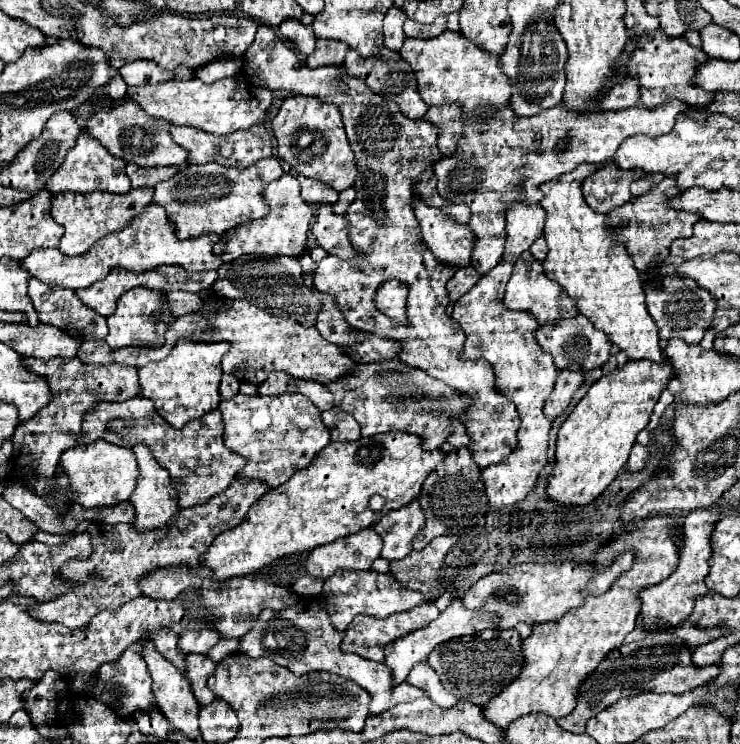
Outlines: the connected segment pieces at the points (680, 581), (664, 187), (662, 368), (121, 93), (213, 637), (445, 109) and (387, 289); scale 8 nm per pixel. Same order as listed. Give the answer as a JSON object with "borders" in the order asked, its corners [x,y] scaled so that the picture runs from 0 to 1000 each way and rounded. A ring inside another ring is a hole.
{"borders":[[[[942,683],[936,685],[923,704],[923,734],[918,739],[918,758],[912,763],[912,769],[899,777],[893,785],[885,785],[874,793],[866,793],[866,839],[864,844],[877,847],[885,844],[888,839],[904,839],[904,841],[915,841],[923,833],[931,831],[931,823],[936,823],[936,812],[939,804],[955,796],[953,788],[953,774],[958,769],[958,747],[961,747],[961,720],[964,720],[964,710],[966,704],[977,696],[977,685],[974,683]]],[[[899,242],[888,250],[880,253],[880,258],[874,258],[872,263],[861,263],[855,266],[850,274],[834,280],[834,285],[823,288],[823,304],[828,304],[834,309],[834,323],[839,328],[845,328],[850,344],[855,347],[855,355],[864,366],[880,366],[888,355],[893,355],[893,349],[901,347],[904,341],[904,331],[909,328],[909,323],[915,320],[931,320],[936,312],[936,301],[947,293],[947,288],[942,285],[926,285],[926,282],[915,282],[904,277],[907,266],[915,266],[915,261],[920,261],[920,255],[909,247],[909,242]],[[839,296],[847,296],[847,304],[836,304]]],[[[850,484],[842,492],[831,495],[828,500],[812,505],[807,513],[801,513],[801,519],[774,548],[774,554],[766,559],[766,565],[755,578],[753,608],[750,608],[753,624],[742,640],[742,656],[739,656],[742,669],[753,677],[796,677],[796,672],[807,669],[845,626],[861,583],[877,570],[882,548],[907,511],[909,511],[907,487],[882,489],[880,484]]],[[[155,99],[147,108],[147,113],[142,116],[145,129],[150,129],[150,134],[155,134],[155,137],[164,137],[169,132],[169,121],[172,121],[172,113],[169,113],[169,108],[161,99]]],[[[255,847],[245,849],[245,874],[250,879],[280,879],[293,863],[299,860],[299,852],[293,847]]],[[[599,140],[599,142],[582,142],[577,151],[580,161],[596,172],[593,183],[593,199],[596,207],[615,204],[620,183],[626,183],[626,148],[620,140]]],[[[520,376],[507,395],[507,411],[515,422],[526,425],[531,433],[553,438],[550,427],[550,398],[553,398],[553,384],[545,382],[542,376]]]]}

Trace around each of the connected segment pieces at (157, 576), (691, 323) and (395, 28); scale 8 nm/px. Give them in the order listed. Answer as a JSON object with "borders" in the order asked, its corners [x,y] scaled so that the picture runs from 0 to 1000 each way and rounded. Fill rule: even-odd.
{"borders":[[[[245,763],[245,769],[204,769],[193,782],[191,793],[201,804],[215,806],[234,806],[247,793],[258,790],[299,790],[304,782],[285,777],[288,766],[274,763],[272,769],[255,769],[253,763]]],[[[888,371],[872,382],[872,398],[874,398],[877,422],[891,441],[893,457],[920,454],[928,462],[947,460],[950,449],[958,441],[958,427],[964,427],[964,414],[966,414],[958,392],[942,387],[936,376],[926,376],[915,371]]],[[[526,13],[520,19],[520,30],[518,30],[518,46],[520,46],[520,62],[526,67],[539,67],[545,54],[547,54],[547,43],[545,43],[545,30],[550,27],[550,22],[545,16],[536,13]]]]}

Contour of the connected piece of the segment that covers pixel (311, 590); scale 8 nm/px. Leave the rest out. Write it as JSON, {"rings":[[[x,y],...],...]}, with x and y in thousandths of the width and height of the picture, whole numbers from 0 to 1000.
{"rings":[[[416,772],[403,778],[395,792],[407,801],[431,801],[435,796],[438,780],[426,780]]]}

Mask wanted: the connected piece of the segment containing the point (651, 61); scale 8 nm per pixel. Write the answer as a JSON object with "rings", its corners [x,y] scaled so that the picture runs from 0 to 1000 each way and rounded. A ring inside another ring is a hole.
{"rings":[[[882,40],[882,43],[872,43],[864,51],[861,67],[855,70],[853,81],[847,83],[847,99],[864,105],[866,134],[874,145],[885,145],[904,132],[915,132],[931,142],[934,161],[953,167],[955,159],[961,156],[961,151],[955,145],[964,137],[966,126],[936,113],[936,102],[942,99],[942,91],[953,83],[955,83],[955,73],[950,70],[950,65],[939,65],[939,62],[928,59],[923,51],[904,51],[893,40]]]}

